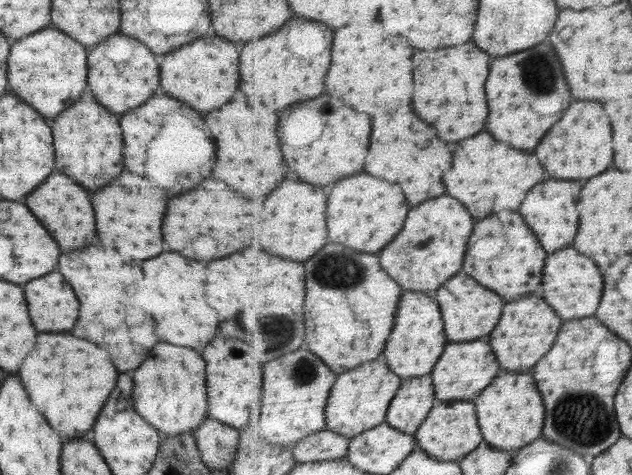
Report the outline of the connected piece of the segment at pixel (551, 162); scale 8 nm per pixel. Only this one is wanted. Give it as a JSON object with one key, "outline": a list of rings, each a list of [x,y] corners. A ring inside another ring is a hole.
{"outline":[[[579,101],[565,111],[565,119],[545,135],[541,147],[533,151],[541,163],[545,163],[545,171],[549,171],[549,179],[591,179],[613,163],[613,129],[609,115],[603,105],[597,101]],[[549,151],[565,151],[565,153],[549,153]]]}

